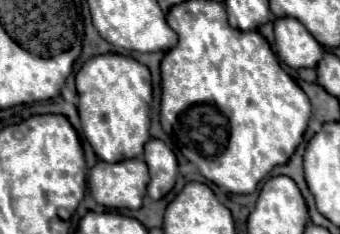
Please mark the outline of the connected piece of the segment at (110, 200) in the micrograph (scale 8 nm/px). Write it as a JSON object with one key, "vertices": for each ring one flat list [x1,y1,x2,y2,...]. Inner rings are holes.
{"vertices":[[143,158,121,160,115,164,97,162,89,170,89,190,97,204,107,208,141,208,145,188,149,182,149,170]]}

